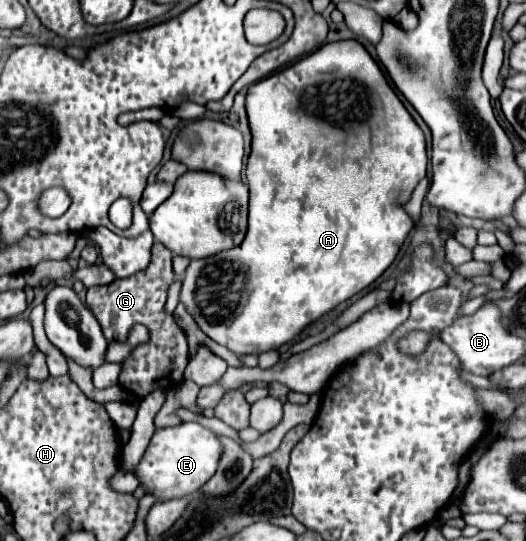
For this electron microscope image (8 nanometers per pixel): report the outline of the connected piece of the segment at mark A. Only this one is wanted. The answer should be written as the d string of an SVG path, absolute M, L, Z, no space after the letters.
M337 41L319 47L315 53L299 59L297 63L261 79L259 83L249 87L247 93L247 115L253 133L251 155L247 159L247 185L249 185L249 231L247 237L239 247L223 251L219 255L191 261L185 271L179 301L185 305L187 313L195 319L199 329L217 341L219 345L227 347L237 355L251 355L251 353L265 353L273 349L281 349L285 343L293 341L307 325L335 309L339 303L351 299L361 289L369 287L397 257L401 245L405 243L409 231L415 227L415 221L405 211L405 203L411 199L413 189L425 177L427 171L427 153L425 153L425 135L419 125L413 121L401 99L389 87L385 75L381 73L379 65L373 57L365 51L359 41Z

